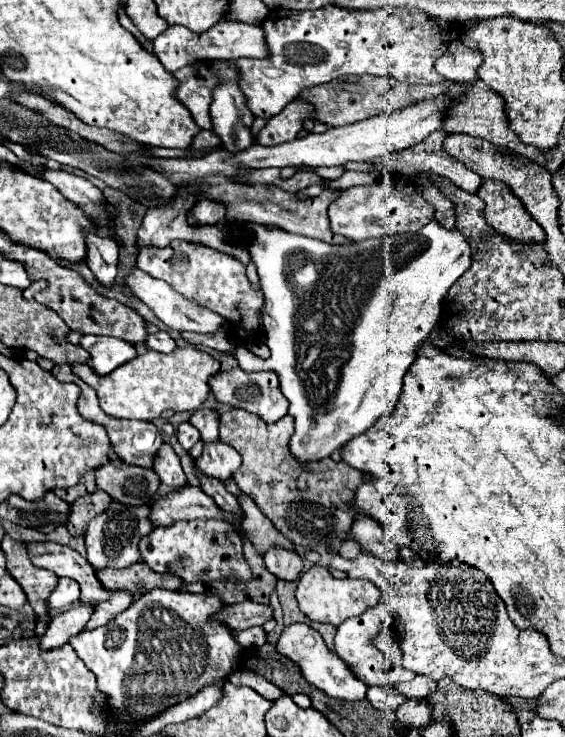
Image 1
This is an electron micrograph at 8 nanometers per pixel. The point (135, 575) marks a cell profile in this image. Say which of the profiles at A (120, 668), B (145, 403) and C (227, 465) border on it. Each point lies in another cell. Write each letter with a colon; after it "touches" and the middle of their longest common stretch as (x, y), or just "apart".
A: touches (156, 588)
B: apart
C: apart

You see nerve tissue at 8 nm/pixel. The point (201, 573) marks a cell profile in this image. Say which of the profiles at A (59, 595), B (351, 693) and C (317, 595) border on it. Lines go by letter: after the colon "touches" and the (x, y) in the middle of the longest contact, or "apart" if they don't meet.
A: apart
B: apart
C: apart

